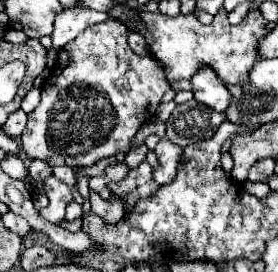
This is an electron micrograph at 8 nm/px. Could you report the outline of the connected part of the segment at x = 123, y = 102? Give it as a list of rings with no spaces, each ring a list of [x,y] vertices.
[[[106,20],[102,24],[88,26],[82,34],[78,34],[78,38],[60,50],[58,64],[50,80],[46,80],[42,86],[42,102],[28,114],[28,126],[20,136],[22,150],[28,154],[28,158],[46,160],[50,166],[88,168],[100,158],[126,152],[130,138],[138,132],[138,128],[154,118],[162,96],[166,90],[170,90],[170,84],[164,70],[152,56],[140,56],[130,50],[126,36],[128,28],[122,22]]]

